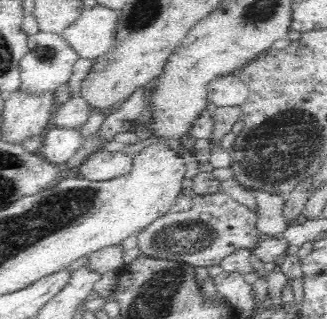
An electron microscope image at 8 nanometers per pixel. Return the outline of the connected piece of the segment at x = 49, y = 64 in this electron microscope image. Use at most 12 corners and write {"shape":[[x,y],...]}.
{"shape":[[61,33],[28,37],[21,89],[55,91],[80,55]]}

